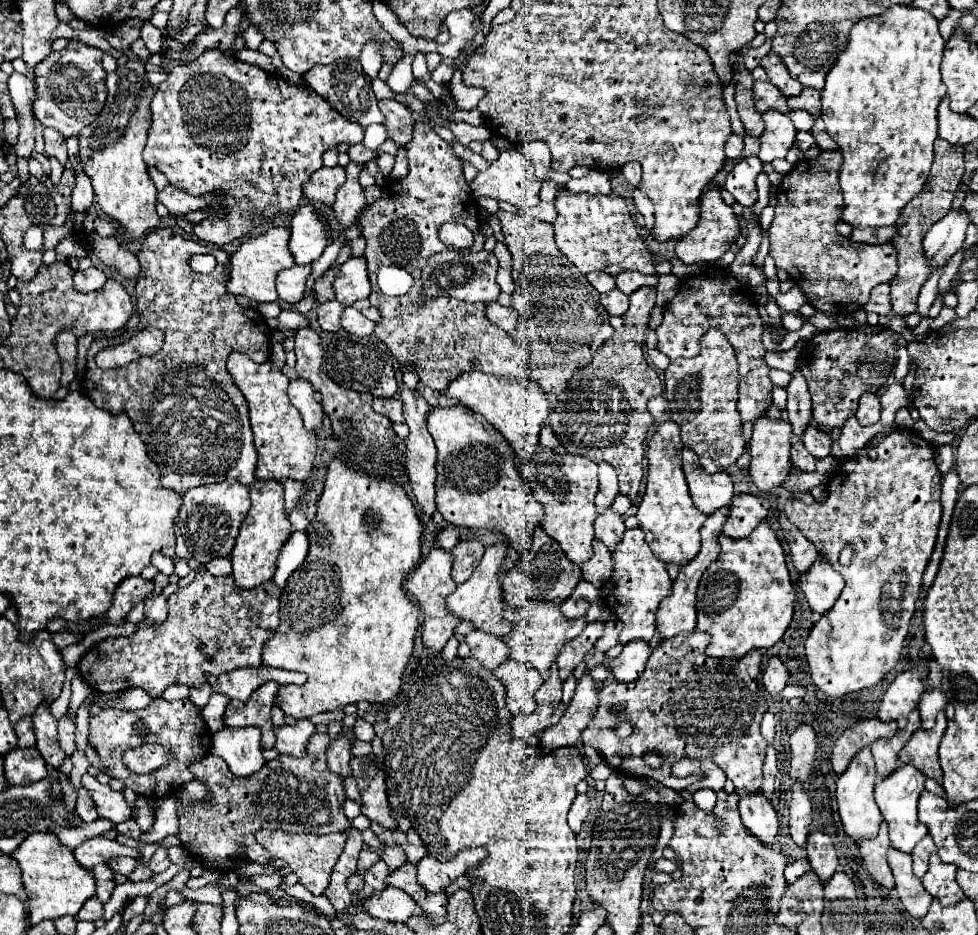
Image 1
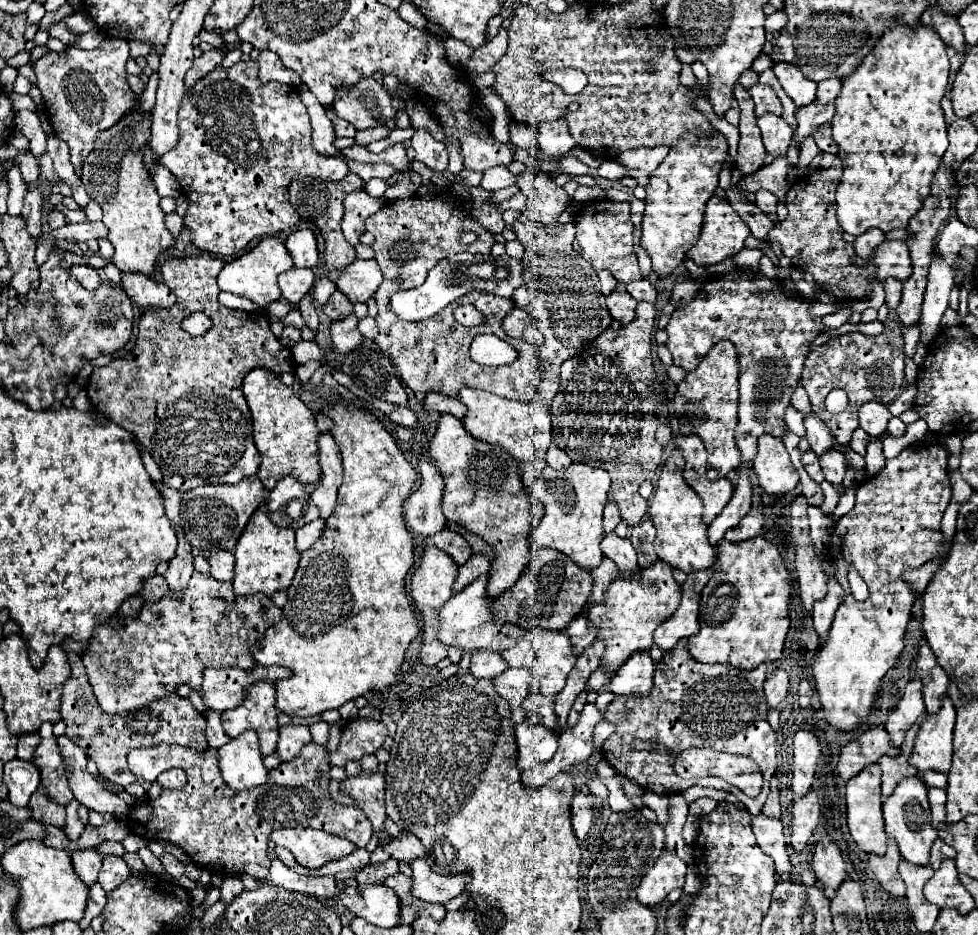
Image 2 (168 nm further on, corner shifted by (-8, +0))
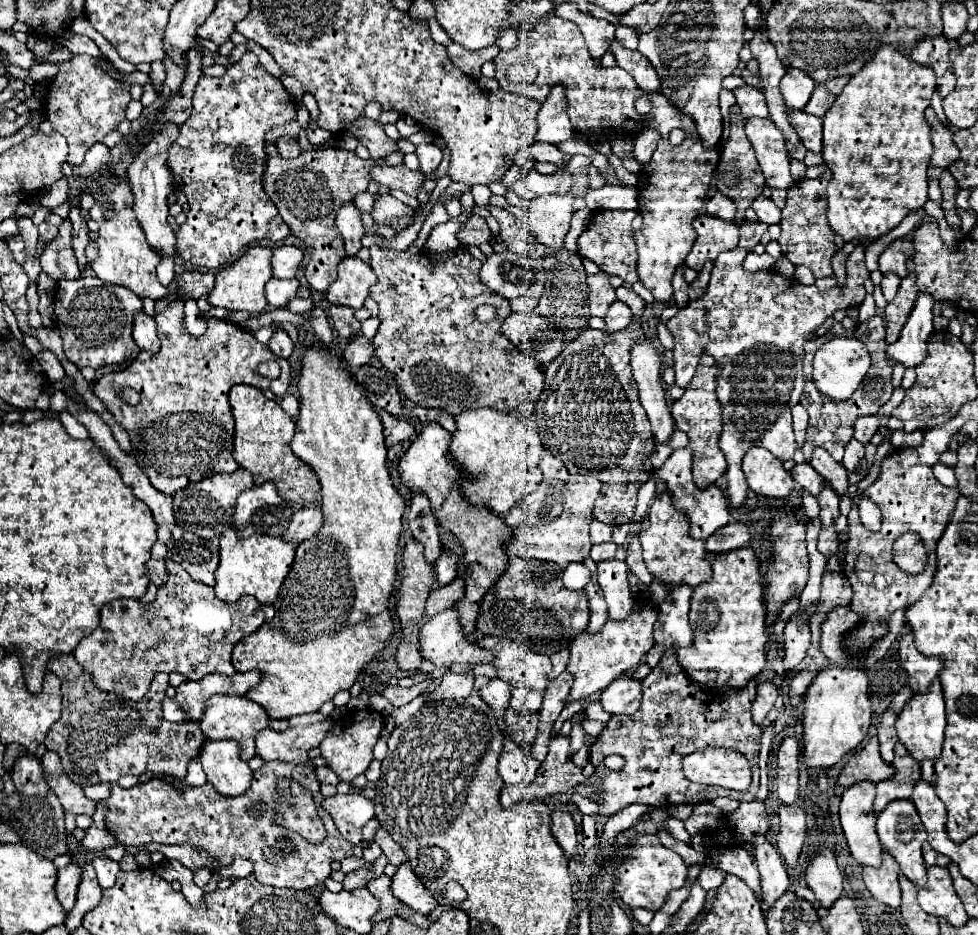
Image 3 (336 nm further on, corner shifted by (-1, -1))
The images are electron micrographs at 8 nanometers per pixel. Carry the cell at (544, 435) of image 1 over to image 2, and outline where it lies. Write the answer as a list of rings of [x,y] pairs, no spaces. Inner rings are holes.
[[[554,443],[548,447],[546,461],[548,461],[548,465],[550,465],[552,469],[566,469],[566,467],[572,463],[572,459],[570,459],[558,445],[554,445]]]

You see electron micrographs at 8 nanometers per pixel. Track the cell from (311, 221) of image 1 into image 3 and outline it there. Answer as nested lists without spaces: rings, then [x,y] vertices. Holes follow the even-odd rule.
[[[279,246],[273,250],[271,268],[275,278],[295,278],[303,262],[303,250],[297,246]]]

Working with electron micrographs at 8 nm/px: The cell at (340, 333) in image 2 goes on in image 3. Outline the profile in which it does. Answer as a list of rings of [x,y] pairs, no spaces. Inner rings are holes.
[[[361,334],[357,338],[353,338],[353,342],[349,342],[347,348],[343,350],[343,358],[351,368],[359,368],[359,366],[369,364],[373,360],[373,356],[375,356],[375,348],[373,348],[371,340],[367,340]]]

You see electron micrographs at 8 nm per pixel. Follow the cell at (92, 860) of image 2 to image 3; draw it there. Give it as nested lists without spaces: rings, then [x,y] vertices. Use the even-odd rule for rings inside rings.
[[[69,864],[65,870],[59,870],[57,874],[57,884],[55,884],[55,894],[63,910],[71,910],[75,904],[75,894],[77,894],[77,882],[79,882],[81,868],[75,864]]]

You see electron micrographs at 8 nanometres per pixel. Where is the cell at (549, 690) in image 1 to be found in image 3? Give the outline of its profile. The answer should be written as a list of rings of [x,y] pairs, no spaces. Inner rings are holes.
[[[509,708],[505,712],[505,722],[507,722],[507,730],[505,736],[509,736],[513,742],[517,744],[531,744],[535,734],[537,734],[537,722],[539,716],[537,714],[513,714]]]

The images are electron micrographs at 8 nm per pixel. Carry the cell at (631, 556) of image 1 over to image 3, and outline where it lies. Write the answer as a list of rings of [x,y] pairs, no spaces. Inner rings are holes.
[[[637,600],[635,610],[629,620],[625,622],[613,622],[607,620],[603,626],[601,634],[579,634],[571,644],[569,644],[569,664],[567,670],[575,676],[575,684],[567,696],[567,704],[575,700],[587,700],[589,696],[603,692],[615,678],[621,674],[631,672],[639,662],[645,658],[645,650],[653,644],[653,622],[657,620],[657,610],[645,602]]]

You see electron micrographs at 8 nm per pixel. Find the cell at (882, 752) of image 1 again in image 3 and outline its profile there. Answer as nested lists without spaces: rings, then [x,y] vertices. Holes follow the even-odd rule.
[[[897,742],[897,746],[895,746],[893,766],[897,768],[895,778],[877,784],[877,798],[875,798],[875,804],[873,804],[875,814],[883,812],[885,806],[893,800],[907,800],[913,786],[921,778],[919,762],[911,758],[911,754],[905,750],[905,746],[901,742]]]

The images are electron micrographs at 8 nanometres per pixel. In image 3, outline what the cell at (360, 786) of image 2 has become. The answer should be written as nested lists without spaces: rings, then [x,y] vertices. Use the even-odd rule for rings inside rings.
[[[335,794],[323,800],[323,808],[333,818],[345,840],[353,842],[353,846],[365,846],[361,828],[375,816],[373,800],[365,798],[363,794]]]

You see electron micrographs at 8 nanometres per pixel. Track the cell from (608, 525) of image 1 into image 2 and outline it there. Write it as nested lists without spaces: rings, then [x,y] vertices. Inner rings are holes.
[[[608,533],[608,535],[604,535],[600,547],[602,547],[602,553],[618,565],[620,573],[632,575],[632,569],[636,569],[638,563],[636,563],[636,551],[626,537],[618,537],[616,533]]]

